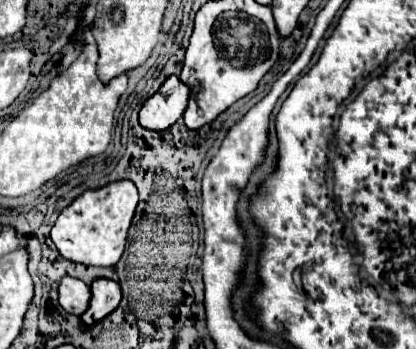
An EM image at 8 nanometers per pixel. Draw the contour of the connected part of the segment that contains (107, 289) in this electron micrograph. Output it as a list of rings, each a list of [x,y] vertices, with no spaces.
[[[94,280],[92,282],[92,300],[88,310],[80,316],[80,320],[84,322],[86,328],[92,328],[96,322],[100,322],[102,318],[106,318],[110,312],[114,312],[120,304],[122,292],[120,286],[114,280]]]

